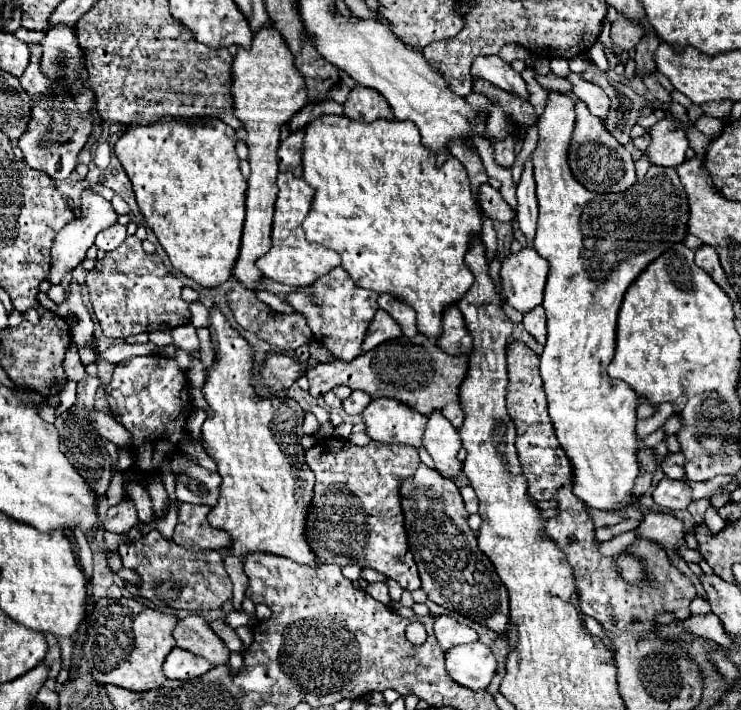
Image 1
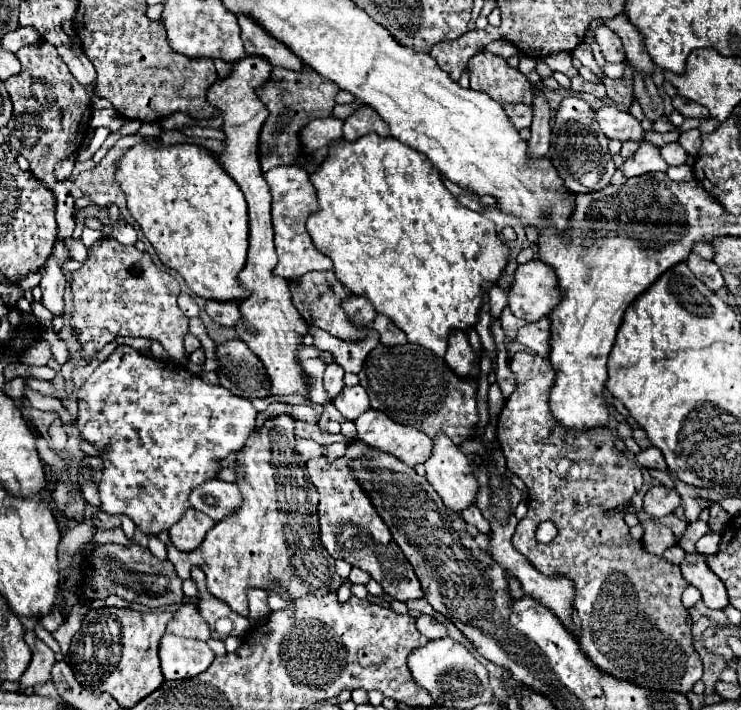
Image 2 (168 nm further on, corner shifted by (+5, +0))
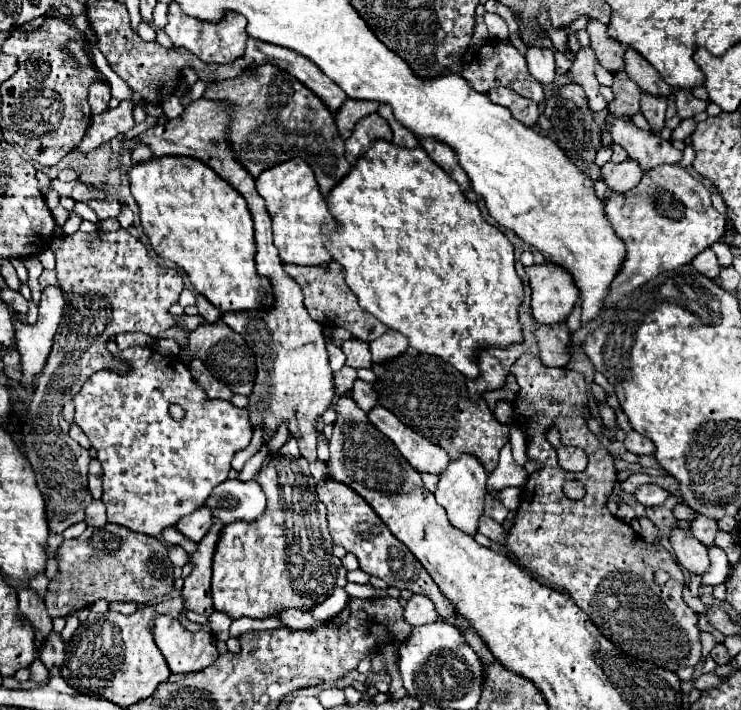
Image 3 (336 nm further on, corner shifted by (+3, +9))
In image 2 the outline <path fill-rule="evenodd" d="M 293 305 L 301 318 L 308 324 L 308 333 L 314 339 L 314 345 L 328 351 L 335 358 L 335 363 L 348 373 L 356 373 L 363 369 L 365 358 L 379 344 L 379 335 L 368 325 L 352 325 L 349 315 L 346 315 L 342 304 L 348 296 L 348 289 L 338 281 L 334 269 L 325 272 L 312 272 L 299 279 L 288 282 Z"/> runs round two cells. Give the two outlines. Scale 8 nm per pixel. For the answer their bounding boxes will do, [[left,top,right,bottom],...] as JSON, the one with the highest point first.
[[288,268,371,342],[308,325,380,374]]

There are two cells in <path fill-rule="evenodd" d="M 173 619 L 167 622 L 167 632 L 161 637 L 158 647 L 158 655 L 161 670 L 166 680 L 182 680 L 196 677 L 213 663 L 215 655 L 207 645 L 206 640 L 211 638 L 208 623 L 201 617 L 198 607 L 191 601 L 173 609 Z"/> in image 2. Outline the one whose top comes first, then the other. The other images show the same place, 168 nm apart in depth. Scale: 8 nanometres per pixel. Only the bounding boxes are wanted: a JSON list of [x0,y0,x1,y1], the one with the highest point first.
[[167,601,211,640],[158,632,215,680]]

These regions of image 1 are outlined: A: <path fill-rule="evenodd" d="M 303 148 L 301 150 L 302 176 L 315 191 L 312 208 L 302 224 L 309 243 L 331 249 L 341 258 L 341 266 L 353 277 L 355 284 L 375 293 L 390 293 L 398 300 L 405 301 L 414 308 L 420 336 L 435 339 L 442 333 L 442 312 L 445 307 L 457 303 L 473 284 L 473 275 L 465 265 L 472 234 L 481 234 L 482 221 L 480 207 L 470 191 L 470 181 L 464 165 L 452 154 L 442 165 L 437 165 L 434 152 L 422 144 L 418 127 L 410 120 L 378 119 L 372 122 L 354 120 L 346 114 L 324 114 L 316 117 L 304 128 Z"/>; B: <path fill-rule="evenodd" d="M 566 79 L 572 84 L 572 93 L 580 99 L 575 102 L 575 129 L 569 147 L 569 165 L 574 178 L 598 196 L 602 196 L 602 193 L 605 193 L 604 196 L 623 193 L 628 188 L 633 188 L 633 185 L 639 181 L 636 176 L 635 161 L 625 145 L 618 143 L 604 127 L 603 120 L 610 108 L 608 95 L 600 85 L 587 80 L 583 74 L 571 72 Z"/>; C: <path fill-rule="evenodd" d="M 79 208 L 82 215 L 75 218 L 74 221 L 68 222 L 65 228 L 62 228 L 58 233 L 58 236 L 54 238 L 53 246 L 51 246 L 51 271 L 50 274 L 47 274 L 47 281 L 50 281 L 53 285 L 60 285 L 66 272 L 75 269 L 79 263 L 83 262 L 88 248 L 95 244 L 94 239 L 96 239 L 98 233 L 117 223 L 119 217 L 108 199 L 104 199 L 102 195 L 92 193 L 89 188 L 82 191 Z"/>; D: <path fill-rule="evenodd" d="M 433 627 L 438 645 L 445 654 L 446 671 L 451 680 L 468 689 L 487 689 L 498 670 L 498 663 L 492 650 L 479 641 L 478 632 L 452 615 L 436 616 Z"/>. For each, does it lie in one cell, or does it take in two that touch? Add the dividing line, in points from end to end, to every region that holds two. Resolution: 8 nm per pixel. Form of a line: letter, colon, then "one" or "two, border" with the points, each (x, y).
A: one
B: two, border (580, 100), (594, 115), (602, 120)
C: one
D: two, border (478, 641), (458, 644), (445, 654)

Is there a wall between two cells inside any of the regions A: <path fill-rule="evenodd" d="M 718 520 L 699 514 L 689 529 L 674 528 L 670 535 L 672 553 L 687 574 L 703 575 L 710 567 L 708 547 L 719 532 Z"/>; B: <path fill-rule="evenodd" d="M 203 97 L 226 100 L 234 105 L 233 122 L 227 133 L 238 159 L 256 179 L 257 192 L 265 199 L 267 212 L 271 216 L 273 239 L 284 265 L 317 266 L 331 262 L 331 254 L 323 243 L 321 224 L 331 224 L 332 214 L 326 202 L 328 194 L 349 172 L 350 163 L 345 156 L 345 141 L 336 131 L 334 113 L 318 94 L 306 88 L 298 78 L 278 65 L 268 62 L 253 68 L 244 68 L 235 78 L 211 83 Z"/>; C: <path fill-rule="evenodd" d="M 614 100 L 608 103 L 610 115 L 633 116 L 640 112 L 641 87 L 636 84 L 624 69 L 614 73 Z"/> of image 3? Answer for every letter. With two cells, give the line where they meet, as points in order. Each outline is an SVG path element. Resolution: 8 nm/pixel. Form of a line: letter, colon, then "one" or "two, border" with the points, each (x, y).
A: two, border (687, 529), (697, 538), (707, 547)
B: two, border (256, 179), (265, 169), (276, 163), (300, 158), (311, 169), (319, 191), (325, 197)
C: one

